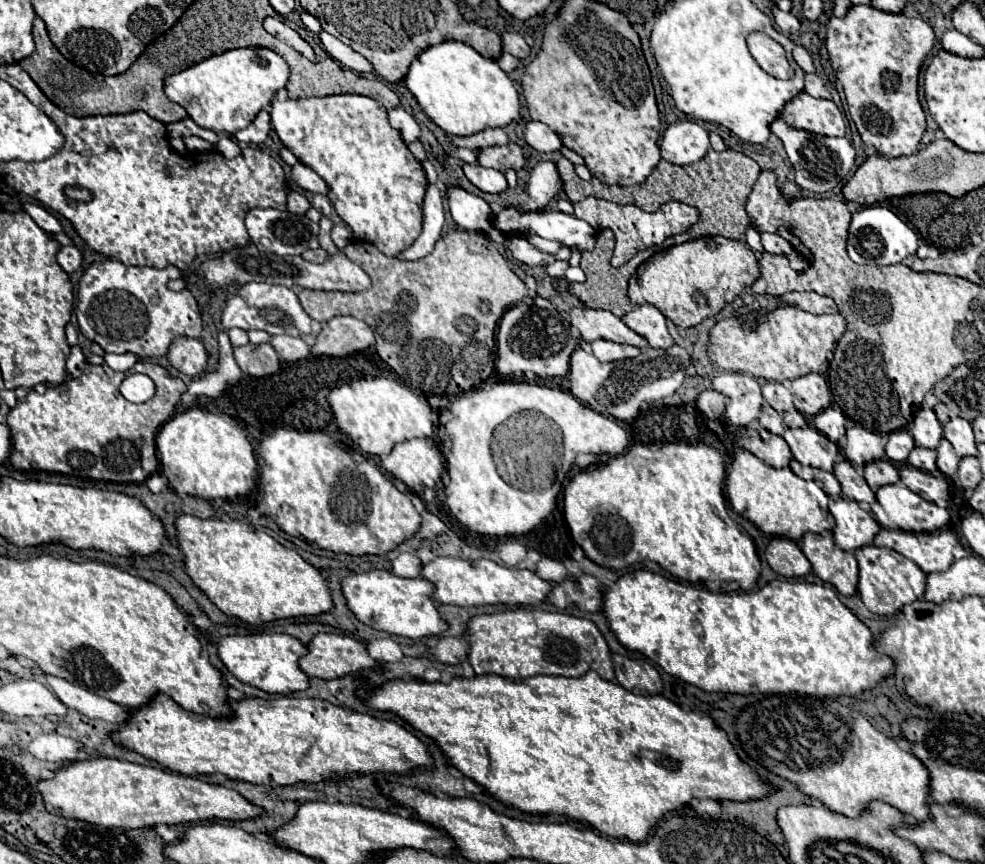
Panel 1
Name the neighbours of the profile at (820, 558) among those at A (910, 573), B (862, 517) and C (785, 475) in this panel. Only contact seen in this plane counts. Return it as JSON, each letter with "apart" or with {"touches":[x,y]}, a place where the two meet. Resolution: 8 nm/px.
{"A":{"touches":[858,571]},"B":{"touches":[837,545]},"C":{"touches":[814,532]}}

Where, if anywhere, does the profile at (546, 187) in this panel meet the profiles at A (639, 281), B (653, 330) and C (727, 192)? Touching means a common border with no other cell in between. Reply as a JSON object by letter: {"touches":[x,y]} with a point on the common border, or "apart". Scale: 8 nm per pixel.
{"A":"apart","B":"apart","C":{"touches":[559,177]}}

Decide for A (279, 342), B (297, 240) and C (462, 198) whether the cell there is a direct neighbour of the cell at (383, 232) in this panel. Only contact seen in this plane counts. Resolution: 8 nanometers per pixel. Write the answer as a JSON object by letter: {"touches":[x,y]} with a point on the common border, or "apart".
{"A":"apart","B":"apart","C":"apart"}

